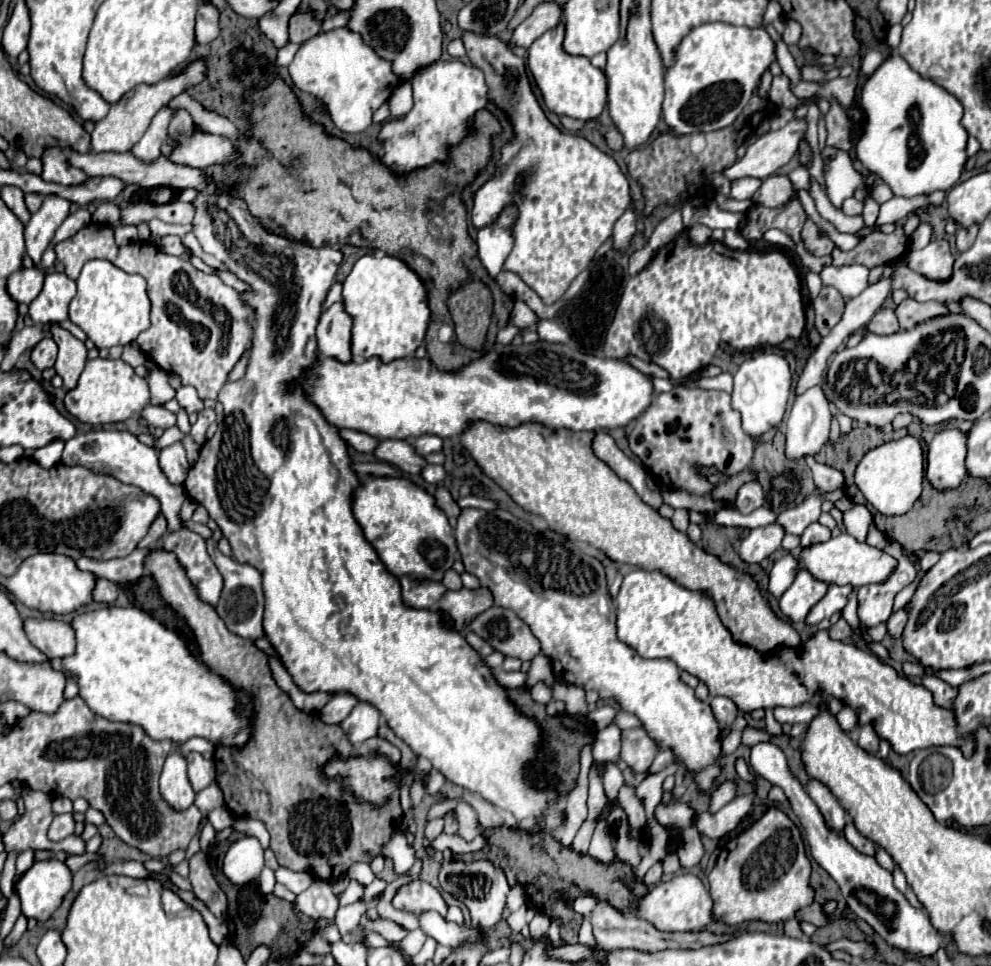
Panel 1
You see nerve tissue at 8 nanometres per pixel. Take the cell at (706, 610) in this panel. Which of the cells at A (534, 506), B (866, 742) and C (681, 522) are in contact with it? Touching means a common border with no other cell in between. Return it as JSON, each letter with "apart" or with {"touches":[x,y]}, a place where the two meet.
{"A":{"touches":[718,614]},"B":{"touches":[872,726]},"C":"apart"}

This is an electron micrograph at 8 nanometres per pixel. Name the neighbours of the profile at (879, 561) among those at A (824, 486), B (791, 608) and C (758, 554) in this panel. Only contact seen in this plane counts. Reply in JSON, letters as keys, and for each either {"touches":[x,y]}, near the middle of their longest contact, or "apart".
{"A":"apart","B":{"touches":[814,577]},"C":"apart"}

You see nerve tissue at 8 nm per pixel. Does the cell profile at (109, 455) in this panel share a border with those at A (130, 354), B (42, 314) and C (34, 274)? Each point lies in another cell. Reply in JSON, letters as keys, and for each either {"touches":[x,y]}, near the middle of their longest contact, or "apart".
{"A":"apart","B":"apart","C":"apart"}

